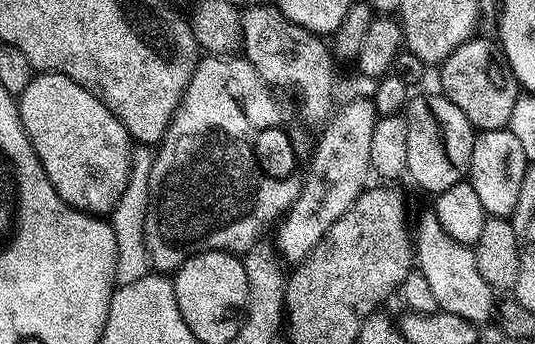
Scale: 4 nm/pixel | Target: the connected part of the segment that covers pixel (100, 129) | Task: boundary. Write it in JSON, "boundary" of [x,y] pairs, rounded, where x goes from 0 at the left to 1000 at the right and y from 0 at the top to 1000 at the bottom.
{"boundary":[[[65,212],[32,299],[45,384],[112,581],[164,622],[204,625],[239,535],[247,404],[232,360],[172,267],[110,215]]]}

